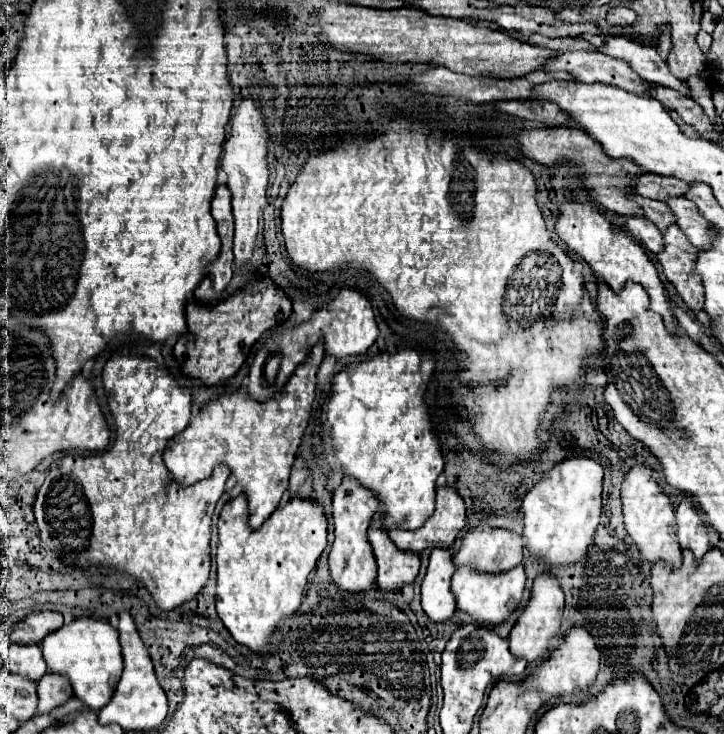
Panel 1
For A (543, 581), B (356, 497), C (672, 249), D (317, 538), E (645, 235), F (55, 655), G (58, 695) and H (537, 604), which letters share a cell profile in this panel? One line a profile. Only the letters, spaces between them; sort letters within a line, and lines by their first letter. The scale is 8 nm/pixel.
A H
B
C
D
E
F
G

